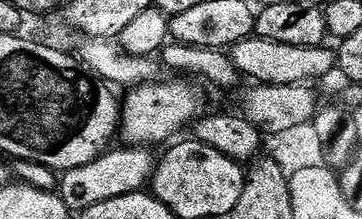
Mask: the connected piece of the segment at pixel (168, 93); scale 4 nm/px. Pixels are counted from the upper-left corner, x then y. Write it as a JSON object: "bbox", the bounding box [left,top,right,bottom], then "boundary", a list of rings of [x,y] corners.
{"bbox":[118,79,201,147],"boundary":[[[157,79],[143,85],[137,85],[127,90],[128,98],[122,101],[120,127],[118,137],[125,146],[155,147],[163,141],[171,142],[175,133],[191,126],[201,116],[200,97],[191,80],[172,79],[176,81],[163,81]]]}

